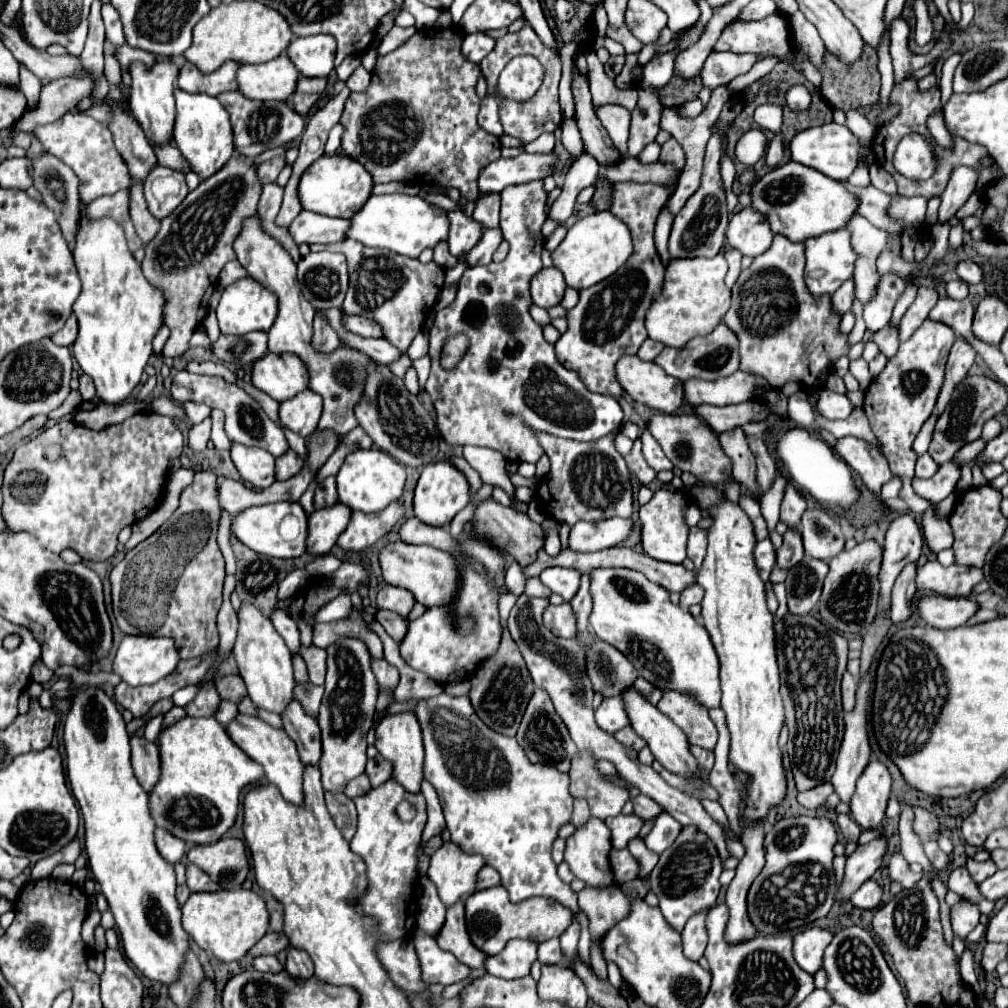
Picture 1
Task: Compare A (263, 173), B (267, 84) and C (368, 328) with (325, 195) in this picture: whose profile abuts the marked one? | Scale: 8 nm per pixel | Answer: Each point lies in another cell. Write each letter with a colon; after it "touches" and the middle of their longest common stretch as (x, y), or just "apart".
A: apart
B: apart
C: apart

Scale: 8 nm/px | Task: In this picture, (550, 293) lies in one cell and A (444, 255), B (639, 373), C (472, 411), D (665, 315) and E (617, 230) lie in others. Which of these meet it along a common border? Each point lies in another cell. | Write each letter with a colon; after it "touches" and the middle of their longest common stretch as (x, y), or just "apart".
A: apart
B: apart
C: touches (529, 285)
D: apart
E: touches (562, 274)

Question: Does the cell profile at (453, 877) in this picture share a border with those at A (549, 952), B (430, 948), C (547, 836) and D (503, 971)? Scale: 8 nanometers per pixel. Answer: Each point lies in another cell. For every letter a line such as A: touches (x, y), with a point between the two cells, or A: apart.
A: apart
B: apart
C: touches (468, 853)
D: apart

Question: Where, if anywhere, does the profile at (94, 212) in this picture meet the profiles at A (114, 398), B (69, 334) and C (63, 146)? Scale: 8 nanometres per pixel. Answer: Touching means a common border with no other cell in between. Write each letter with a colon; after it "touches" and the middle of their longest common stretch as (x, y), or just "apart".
A: touches (117, 223)
B: apart
C: touches (104, 195)

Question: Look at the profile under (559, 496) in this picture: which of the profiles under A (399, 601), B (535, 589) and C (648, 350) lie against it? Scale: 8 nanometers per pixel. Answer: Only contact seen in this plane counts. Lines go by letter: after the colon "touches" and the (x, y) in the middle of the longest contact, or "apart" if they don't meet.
A: apart
B: apart
C: apart

